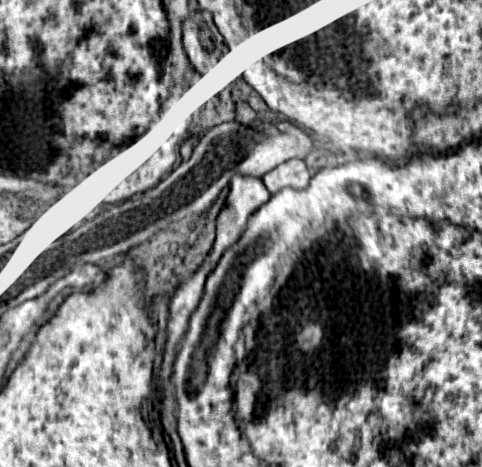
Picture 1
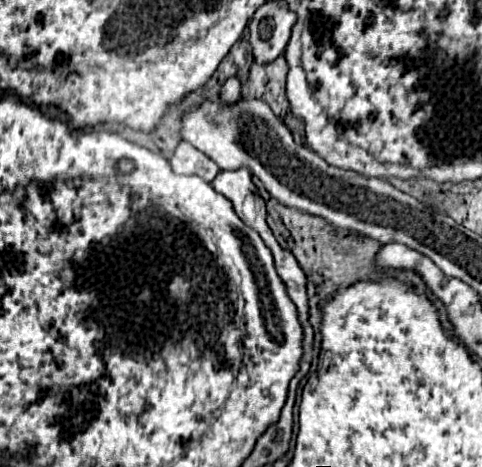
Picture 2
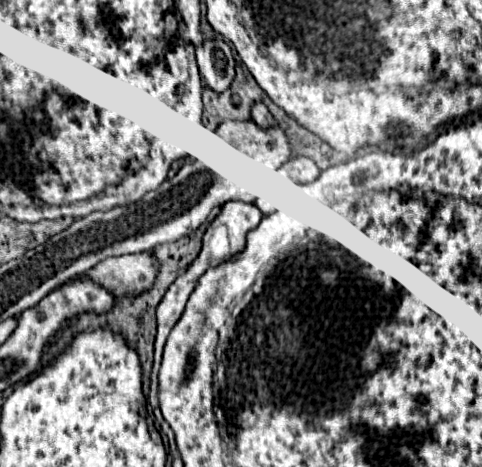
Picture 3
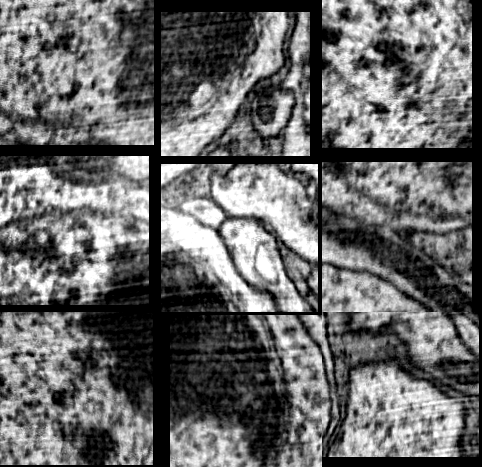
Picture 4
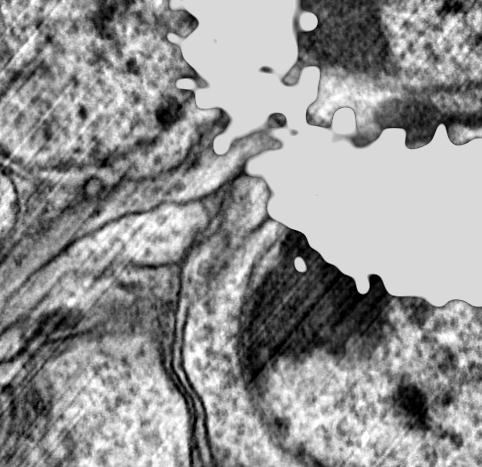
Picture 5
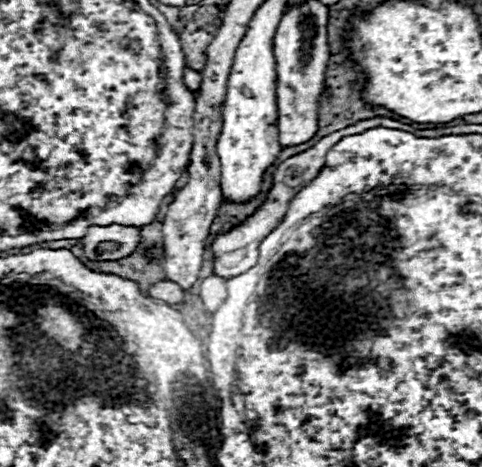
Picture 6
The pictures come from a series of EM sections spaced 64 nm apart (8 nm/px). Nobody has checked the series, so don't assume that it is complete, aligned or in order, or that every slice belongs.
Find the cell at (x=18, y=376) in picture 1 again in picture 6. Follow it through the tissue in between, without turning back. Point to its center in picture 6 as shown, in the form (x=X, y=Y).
(x=430, y=66)

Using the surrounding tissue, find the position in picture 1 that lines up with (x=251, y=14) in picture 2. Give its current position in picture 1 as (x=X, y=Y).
(x=225, y=38)

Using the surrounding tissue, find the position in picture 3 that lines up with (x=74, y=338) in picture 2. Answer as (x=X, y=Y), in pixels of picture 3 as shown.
(x=396, y=377)

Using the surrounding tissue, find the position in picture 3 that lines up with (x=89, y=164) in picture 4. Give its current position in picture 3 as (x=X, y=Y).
(x=403, y=135)

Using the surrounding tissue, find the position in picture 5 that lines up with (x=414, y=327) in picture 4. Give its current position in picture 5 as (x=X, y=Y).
(x=88, y=283)

